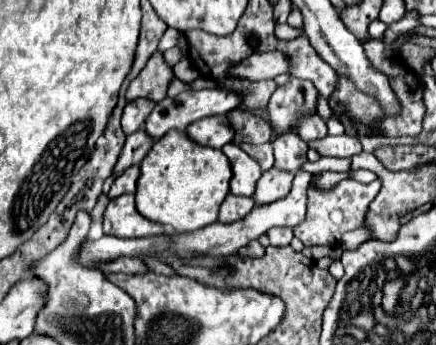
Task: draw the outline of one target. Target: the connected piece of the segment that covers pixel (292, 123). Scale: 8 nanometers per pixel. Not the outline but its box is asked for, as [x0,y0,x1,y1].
[269,76,319,142]

